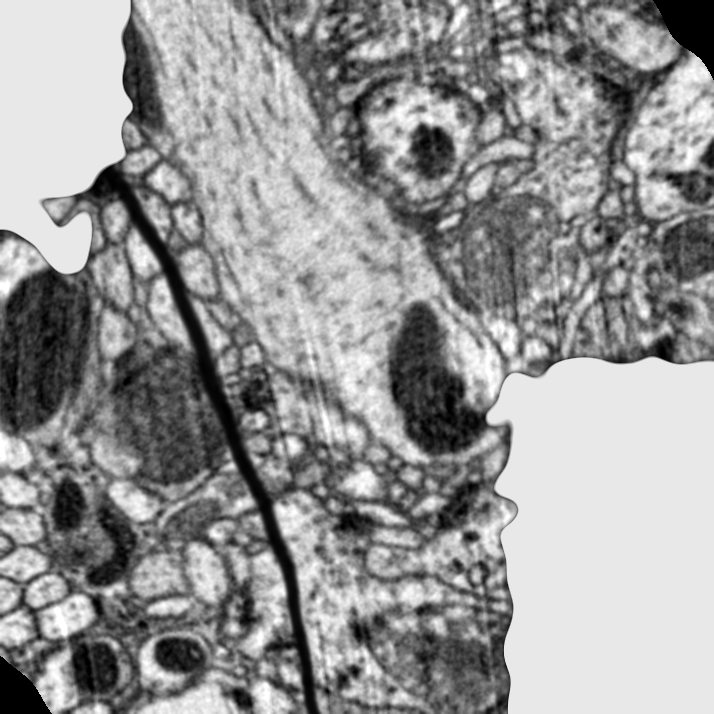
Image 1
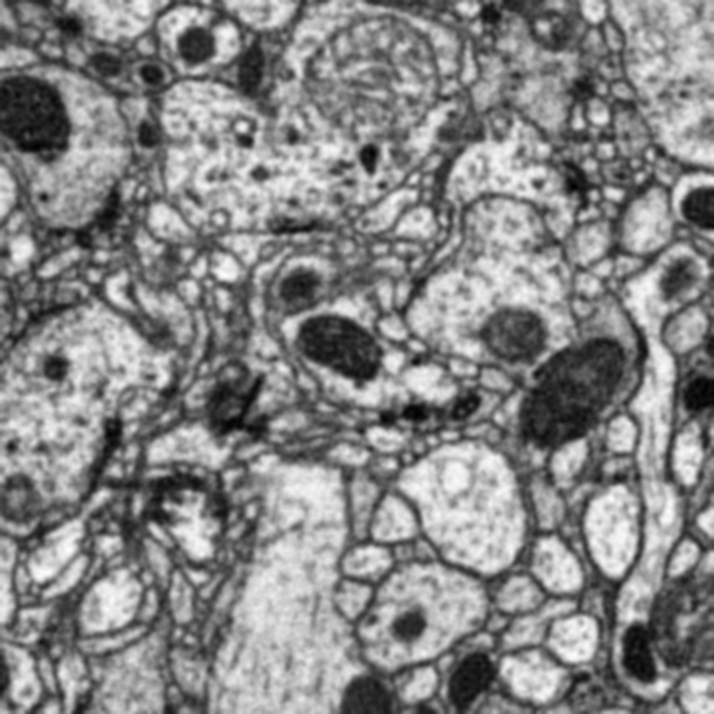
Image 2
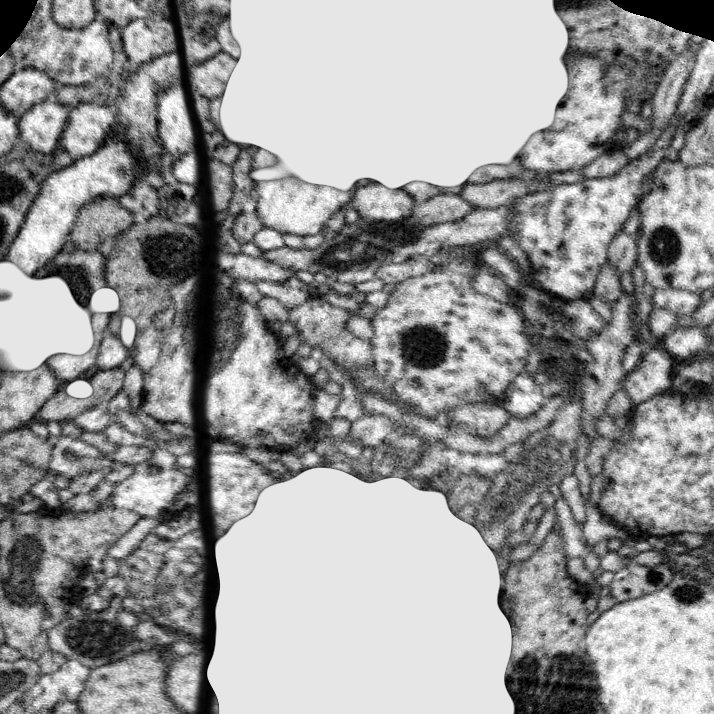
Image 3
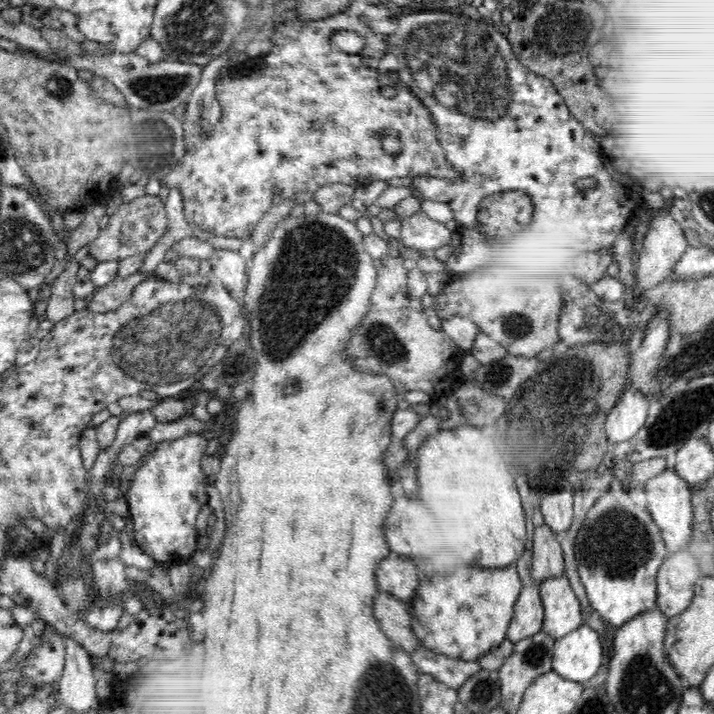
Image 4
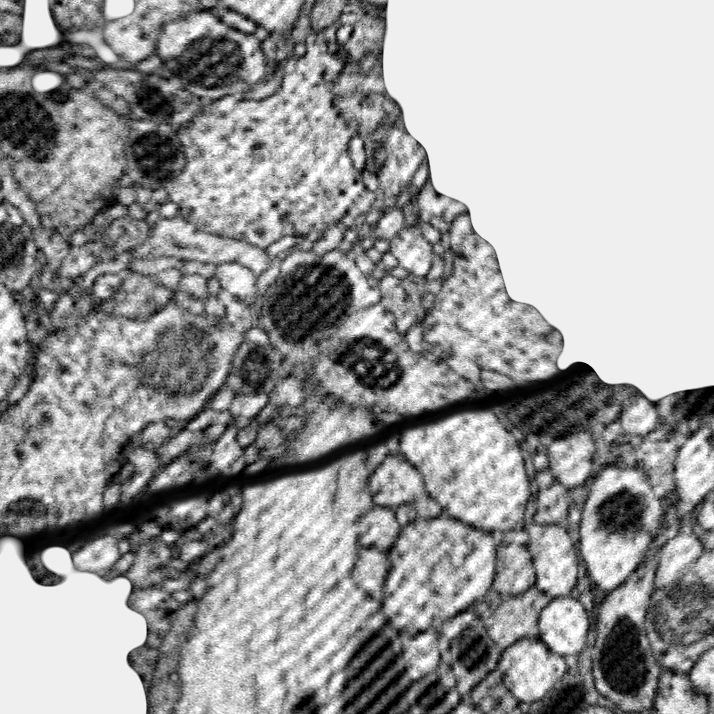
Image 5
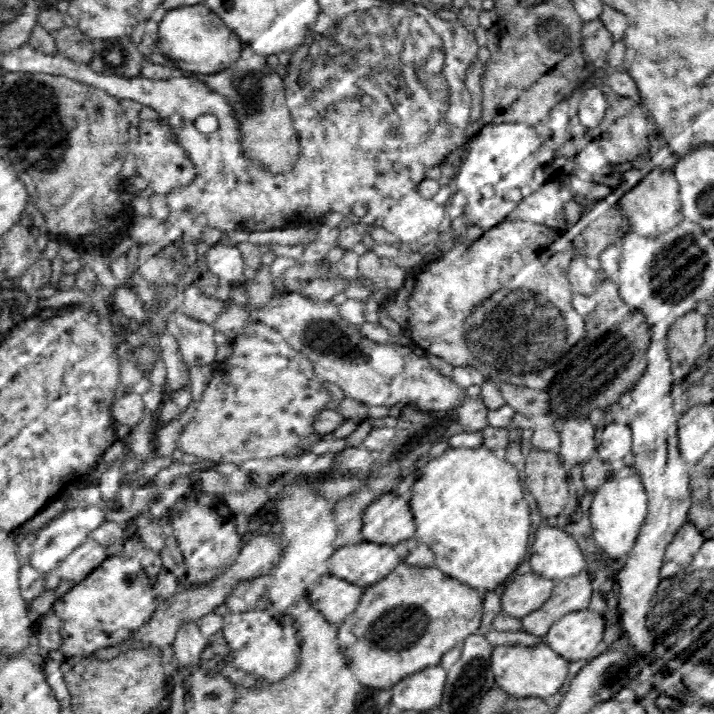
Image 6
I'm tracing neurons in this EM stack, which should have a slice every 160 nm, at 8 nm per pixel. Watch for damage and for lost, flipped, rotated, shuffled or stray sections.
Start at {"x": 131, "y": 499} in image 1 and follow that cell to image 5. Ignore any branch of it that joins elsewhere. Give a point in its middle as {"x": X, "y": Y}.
{"x": 640, "y": 415}

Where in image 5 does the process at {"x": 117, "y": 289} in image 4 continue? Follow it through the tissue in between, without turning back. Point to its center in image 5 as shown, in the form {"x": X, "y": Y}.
{"x": 141, "y": 294}

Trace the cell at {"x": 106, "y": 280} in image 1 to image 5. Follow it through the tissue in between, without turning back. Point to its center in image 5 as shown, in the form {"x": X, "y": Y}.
{"x": 554, "y": 500}

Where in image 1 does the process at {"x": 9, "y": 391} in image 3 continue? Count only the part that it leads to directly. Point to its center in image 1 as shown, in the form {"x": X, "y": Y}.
{"x": 209, "y": 584}

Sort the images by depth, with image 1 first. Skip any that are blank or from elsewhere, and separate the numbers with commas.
1, 4, 5, 2, 6, 3

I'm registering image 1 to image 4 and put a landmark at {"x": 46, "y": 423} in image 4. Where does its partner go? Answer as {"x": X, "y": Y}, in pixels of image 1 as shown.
{"x": 562, "y": 123}

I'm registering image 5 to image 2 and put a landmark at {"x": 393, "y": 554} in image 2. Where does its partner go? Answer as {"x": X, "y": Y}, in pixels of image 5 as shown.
{"x": 394, "y": 516}

